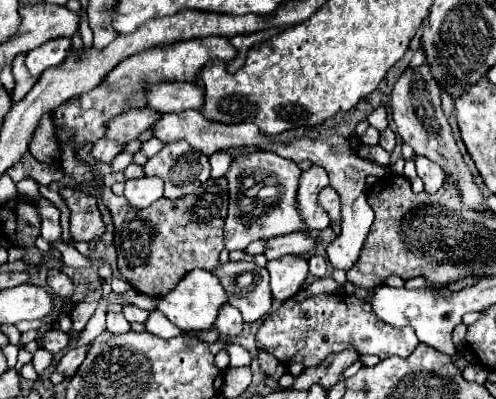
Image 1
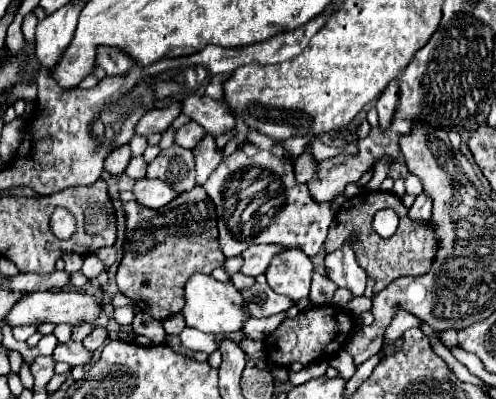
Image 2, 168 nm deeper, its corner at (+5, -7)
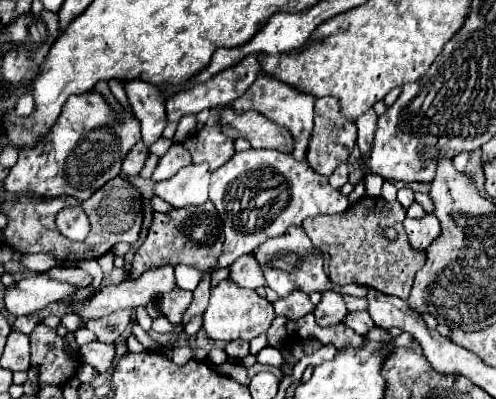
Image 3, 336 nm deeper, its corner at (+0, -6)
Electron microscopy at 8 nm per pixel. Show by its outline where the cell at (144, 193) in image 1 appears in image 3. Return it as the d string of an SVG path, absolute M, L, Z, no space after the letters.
M189 164L173 178L159 182L155 186L155 194L175 208L199 206L201 202L209 200L209 176L207 164Z

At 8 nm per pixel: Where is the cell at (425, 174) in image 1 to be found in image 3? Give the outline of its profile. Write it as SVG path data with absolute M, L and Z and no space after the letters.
M427 214L425 218L421 220L415 220L415 218L405 218L405 230L407 230L407 236L409 236L409 242L415 250L419 252L427 252L427 248L431 246L431 242L435 238L439 238L441 234L441 226L439 226L439 220L431 214Z

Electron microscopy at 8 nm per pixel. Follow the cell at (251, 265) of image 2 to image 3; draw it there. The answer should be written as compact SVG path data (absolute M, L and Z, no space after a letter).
M247 254L243 258L237 258L229 266L229 280L235 282L241 288L259 288L259 286L265 286L263 272L259 270L259 264L257 264L257 260L251 254Z

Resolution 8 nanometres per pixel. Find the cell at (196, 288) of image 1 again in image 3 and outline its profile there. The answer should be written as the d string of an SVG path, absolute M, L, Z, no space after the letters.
M223 280L219 282L219 286L211 288L211 300L209 300L209 308L203 314L203 328L209 334L209 338L213 340L223 340L223 342L231 342L231 340L253 340L259 334L265 334L267 328L271 326L275 318L273 306L257 296L255 290L247 290L247 288L239 288L237 284L233 284L231 280Z

